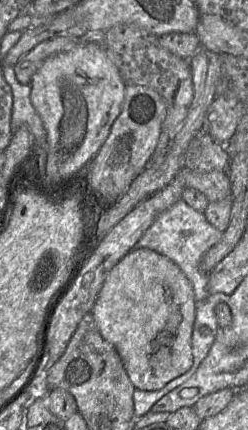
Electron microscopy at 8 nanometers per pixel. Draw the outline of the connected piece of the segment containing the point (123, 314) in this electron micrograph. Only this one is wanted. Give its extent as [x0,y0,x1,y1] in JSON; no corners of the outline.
[90,249,194,390]

